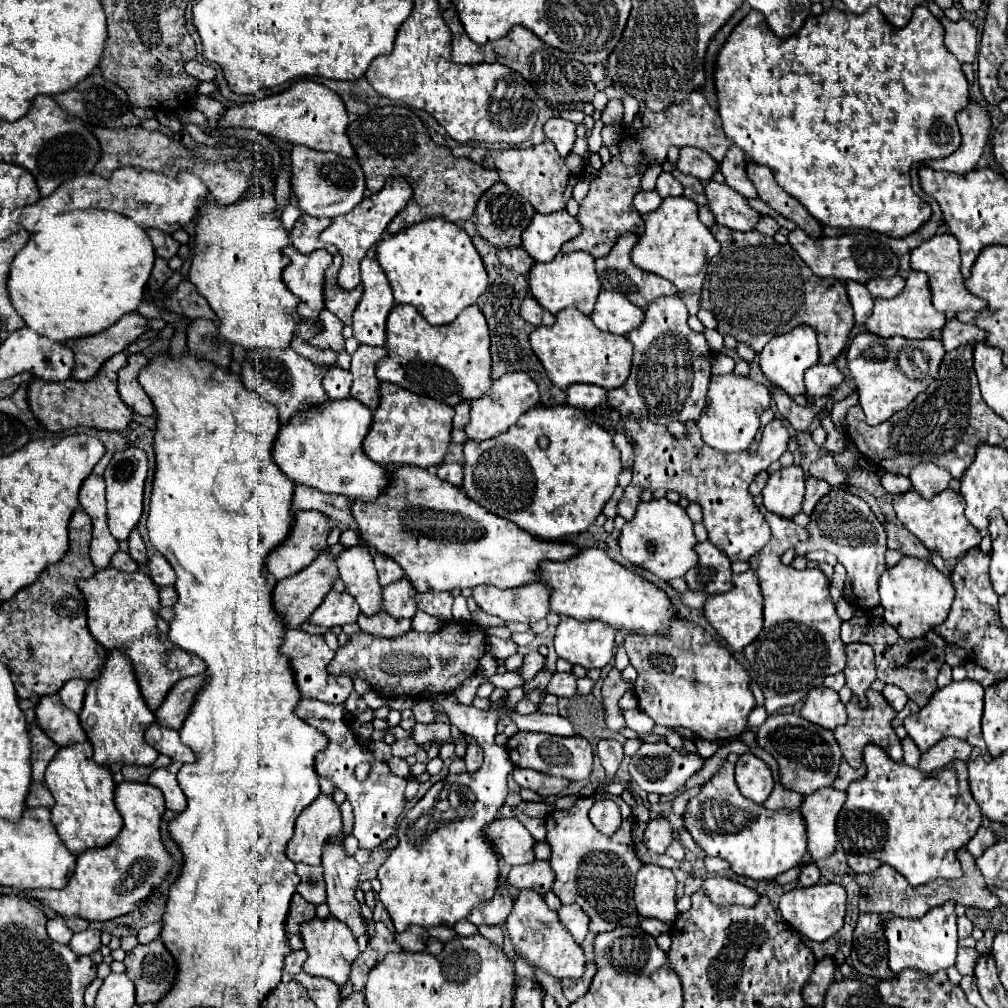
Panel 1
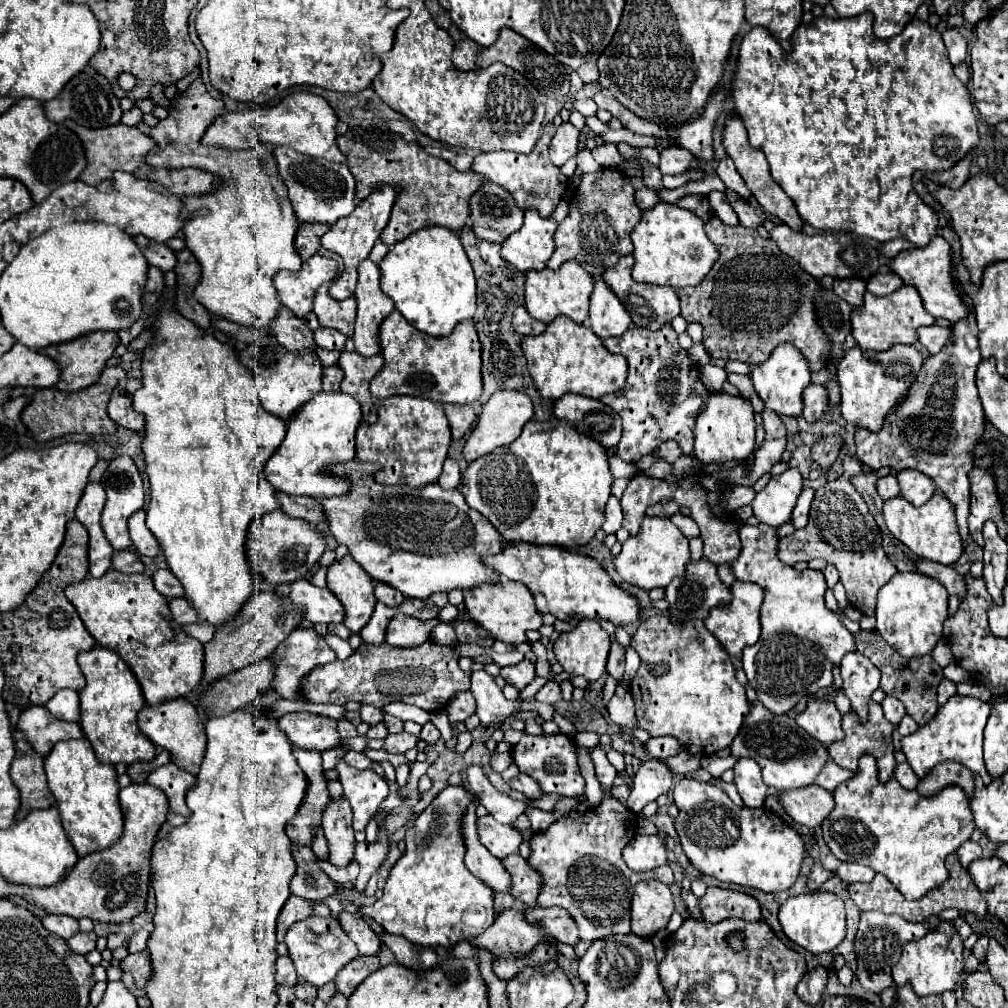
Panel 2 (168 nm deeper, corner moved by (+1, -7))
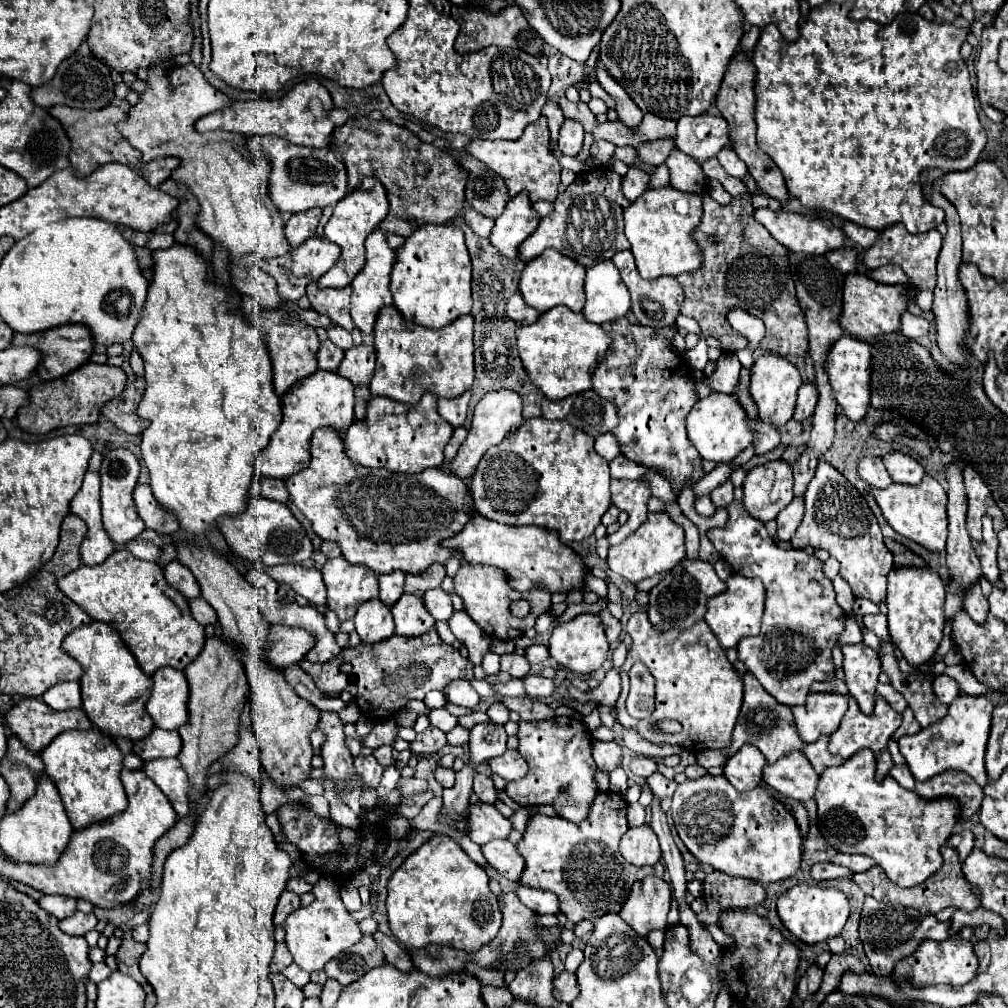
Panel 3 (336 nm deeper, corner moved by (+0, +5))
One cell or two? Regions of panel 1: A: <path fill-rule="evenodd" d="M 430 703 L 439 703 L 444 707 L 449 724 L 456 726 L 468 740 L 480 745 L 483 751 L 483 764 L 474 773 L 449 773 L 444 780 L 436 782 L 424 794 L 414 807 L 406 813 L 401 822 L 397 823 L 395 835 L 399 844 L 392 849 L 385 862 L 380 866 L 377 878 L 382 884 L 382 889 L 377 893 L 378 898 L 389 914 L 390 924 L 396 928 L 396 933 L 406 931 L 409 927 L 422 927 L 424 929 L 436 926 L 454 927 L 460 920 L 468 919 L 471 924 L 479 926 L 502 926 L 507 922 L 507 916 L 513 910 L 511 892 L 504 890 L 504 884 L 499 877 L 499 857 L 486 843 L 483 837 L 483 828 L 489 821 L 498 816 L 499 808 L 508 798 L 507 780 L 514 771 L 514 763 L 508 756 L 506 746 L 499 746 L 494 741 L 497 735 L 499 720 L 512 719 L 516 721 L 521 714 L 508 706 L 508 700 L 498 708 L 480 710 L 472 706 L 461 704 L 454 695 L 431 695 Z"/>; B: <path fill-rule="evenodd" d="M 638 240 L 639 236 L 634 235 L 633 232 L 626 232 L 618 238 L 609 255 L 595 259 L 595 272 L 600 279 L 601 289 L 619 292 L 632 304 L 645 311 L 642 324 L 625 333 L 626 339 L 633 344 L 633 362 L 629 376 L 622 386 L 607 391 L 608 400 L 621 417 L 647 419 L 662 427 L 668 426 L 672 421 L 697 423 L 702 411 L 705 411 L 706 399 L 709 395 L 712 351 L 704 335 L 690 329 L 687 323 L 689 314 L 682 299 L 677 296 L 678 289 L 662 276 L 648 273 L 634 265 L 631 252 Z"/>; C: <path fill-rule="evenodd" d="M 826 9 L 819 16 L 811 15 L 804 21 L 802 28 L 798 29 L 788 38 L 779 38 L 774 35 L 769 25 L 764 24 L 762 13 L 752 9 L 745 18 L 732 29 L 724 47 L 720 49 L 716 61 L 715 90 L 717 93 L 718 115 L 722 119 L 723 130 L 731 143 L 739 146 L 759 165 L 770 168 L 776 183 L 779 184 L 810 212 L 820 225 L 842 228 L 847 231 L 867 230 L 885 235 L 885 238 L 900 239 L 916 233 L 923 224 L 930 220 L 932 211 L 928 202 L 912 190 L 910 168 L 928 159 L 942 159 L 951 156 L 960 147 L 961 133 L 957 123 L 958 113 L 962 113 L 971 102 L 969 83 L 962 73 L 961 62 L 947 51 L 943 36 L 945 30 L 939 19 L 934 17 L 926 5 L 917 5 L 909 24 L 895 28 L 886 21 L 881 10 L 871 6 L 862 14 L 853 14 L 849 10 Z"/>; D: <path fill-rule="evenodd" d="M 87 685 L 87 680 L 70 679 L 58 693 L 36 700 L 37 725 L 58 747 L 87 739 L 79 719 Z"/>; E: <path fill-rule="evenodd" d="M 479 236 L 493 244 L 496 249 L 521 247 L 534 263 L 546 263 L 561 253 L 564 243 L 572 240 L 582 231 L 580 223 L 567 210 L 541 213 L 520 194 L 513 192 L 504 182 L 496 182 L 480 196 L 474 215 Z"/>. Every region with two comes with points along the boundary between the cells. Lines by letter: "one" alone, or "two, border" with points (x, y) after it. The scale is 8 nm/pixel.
A: two, border (501, 883), (494, 891), (492, 898), (477, 906), (467, 918)
B: two, border (676, 295), (672, 294), (656, 298), (645, 310)
C: one
D: two, border (57, 693), (58, 698), (71, 711), (78, 714)
E: two, border (535, 211), (520, 234), (521, 246)

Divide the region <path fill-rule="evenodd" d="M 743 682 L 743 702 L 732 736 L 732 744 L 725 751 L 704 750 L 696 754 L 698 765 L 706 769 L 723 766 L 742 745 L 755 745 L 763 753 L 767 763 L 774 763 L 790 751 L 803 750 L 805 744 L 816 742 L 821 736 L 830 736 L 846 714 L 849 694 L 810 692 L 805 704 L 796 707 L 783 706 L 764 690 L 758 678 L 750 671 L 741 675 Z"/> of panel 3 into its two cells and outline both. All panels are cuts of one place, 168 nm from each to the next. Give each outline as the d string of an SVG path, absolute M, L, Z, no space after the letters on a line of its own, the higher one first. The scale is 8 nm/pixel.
M750 671L741 675L743 682L743 702L740 708L740 714L735 725L732 736L732 744L725 751L721 750L704 750L696 754L698 765L706 769L714 766L723 766L732 757L742 745L755 745L763 753L767 763L774 763L783 755L789 754L790 751L803 750L805 743L800 739L796 727L794 726L794 717L791 708L778 703L774 697L764 690L758 678L755 678Z
M810 692L807 701L801 706L791 707L794 726L802 742L811 744L821 736L830 736L838 730L838 726L846 714L849 694Z

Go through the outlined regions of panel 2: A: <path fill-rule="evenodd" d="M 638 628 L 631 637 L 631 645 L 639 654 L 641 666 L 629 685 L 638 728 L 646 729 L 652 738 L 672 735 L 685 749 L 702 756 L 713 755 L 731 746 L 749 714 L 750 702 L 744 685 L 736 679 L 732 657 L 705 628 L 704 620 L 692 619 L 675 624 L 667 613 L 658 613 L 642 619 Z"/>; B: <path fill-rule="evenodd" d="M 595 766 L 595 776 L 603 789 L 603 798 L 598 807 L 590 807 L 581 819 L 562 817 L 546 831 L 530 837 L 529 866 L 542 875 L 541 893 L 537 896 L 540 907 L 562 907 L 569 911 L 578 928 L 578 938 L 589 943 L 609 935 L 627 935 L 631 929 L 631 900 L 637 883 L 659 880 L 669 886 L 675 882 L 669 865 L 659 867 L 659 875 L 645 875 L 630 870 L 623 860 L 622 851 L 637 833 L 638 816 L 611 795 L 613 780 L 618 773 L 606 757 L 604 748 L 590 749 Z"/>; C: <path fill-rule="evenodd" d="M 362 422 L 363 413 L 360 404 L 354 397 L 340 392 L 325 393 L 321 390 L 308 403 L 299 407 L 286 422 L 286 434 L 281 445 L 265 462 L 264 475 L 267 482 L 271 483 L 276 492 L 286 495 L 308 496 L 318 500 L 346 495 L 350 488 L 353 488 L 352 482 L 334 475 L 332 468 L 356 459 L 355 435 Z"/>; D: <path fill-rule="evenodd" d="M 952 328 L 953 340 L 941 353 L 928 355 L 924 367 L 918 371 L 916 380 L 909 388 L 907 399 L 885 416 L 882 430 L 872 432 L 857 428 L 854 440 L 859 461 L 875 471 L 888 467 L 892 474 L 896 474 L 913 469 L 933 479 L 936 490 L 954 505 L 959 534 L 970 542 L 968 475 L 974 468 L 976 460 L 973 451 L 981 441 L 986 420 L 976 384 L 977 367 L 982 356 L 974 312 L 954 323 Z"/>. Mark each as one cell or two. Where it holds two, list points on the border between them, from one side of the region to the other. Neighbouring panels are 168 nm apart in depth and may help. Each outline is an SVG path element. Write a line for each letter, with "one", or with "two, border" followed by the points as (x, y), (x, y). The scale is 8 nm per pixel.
A: one
B: one
C: one
D: one

